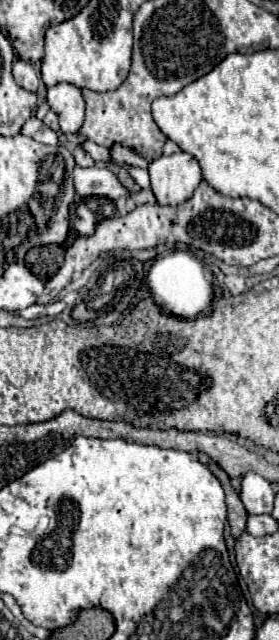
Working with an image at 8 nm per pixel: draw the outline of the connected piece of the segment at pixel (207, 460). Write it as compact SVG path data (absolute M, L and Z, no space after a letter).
M199 453L197 457L199 457L201 463L205 463L205 465L213 471L213 475L219 479L219 483L221 483L223 489L225 489L225 497L227 497L225 503L227 503L227 515L229 515L227 519L229 519L229 525L231 525L231 533L233 533L233 537L237 539L237 537L245 531L247 511L245 511L245 507L243 507L243 503L241 503L237 491L233 489L233 485L231 485L231 481L229 481L229 475L227 475L209 455Z

